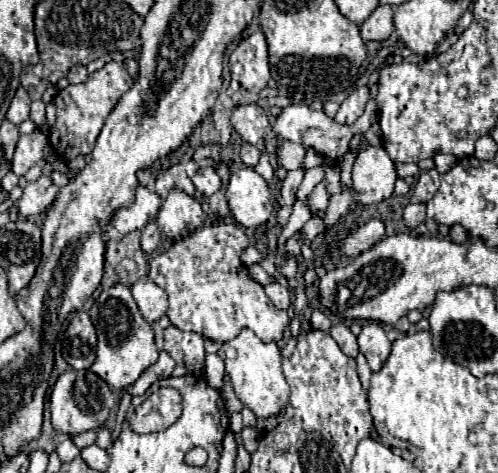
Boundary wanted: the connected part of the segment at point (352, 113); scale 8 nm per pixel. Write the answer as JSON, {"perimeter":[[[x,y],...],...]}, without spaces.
{"perimeter":[[[358,87],[356,91],[352,91],[344,103],[340,105],[338,113],[336,113],[336,123],[344,123],[344,125],[354,125],[356,119],[364,113],[364,105],[368,101],[368,87]]]}

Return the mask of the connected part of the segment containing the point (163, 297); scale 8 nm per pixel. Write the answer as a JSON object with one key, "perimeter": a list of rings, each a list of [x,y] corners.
{"perimeter":[[[138,281],[132,285],[132,297],[148,323],[158,321],[168,309],[168,295],[154,281]]]}

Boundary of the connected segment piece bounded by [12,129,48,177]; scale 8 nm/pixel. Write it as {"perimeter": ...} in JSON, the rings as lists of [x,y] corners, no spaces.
{"perimeter":[[[38,129],[32,131],[30,135],[20,135],[16,153],[14,153],[14,161],[12,161],[12,171],[22,177],[32,165],[40,163],[46,143],[48,139]]]}

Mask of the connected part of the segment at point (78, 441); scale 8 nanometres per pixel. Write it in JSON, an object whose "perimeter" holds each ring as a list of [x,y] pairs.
{"perimeter":[[[86,431],[86,433],[80,433],[80,435],[72,435],[70,439],[78,449],[84,449],[84,447],[88,447],[96,441],[96,431]]]}

